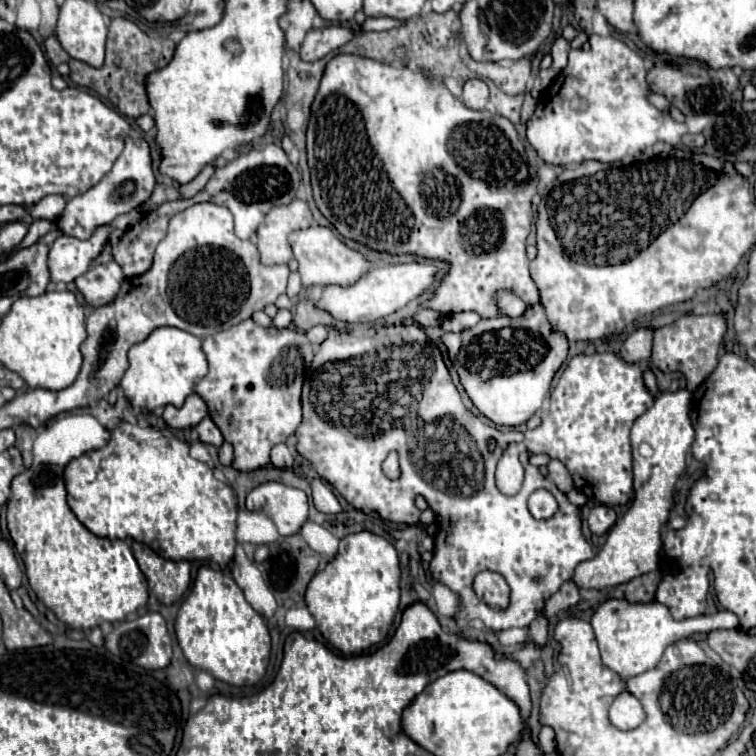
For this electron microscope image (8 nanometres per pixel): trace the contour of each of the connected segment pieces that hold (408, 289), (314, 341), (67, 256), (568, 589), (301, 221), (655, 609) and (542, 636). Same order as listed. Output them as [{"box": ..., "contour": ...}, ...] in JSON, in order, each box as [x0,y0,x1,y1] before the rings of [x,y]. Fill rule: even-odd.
[{"box":[319,261,437,323],"contour":[[[431,261],[383,265],[383,267],[371,269],[355,285],[349,285],[349,287],[329,285],[329,287],[325,287],[325,291],[319,299],[319,307],[329,311],[335,319],[341,319],[341,321],[371,323],[371,321],[383,319],[383,317],[399,311],[409,301],[423,295],[435,283],[435,279],[437,279],[437,265]]]},{"box":[305,325,327,349],"contour":[[[315,325],[315,327],[311,327],[309,331],[305,331],[305,335],[309,337],[311,345],[317,349],[317,347],[323,343],[323,339],[325,339],[325,335],[327,335],[327,329],[325,329],[323,325]]]},{"box":[49,227,111,283],"contour":[[[99,227],[91,239],[79,241],[75,237],[61,235],[53,241],[49,247],[49,273],[53,283],[71,283],[79,275],[83,275],[89,267],[89,263],[103,251],[103,245],[107,243],[107,235],[111,227]]]},{"box":[543,581,581,617],"contour":[[[565,581],[559,591],[555,595],[551,595],[545,603],[545,609],[543,609],[543,615],[545,617],[555,617],[559,611],[565,611],[565,609],[571,609],[575,607],[577,603],[581,601],[579,597],[579,587],[575,581]]]},{"box":[257,199,313,265],"contour":[[[293,199],[287,205],[273,207],[257,229],[257,247],[261,253],[261,263],[263,265],[289,263],[293,259],[293,251],[287,243],[289,233],[301,227],[309,227],[311,223],[313,223],[311,209],[301,199]]]},{"box":[591,599,739,677],"contour":[[[609,599],[599,605],[595,615],[591,617],[591,625],[597,635],[599,649],[609,653],[605,655],[605,663],[609,663],[609,669],[615,669],[621,677],[633,677],[653,669],[659,663],[667,645],[681,641],[685,637],[691,637],[695,633],[703,635],[715,629],[739,629],[739,619],[735,613],[721,609],[715,615],[701,615],[693,619],[675,621],[669,609],[661,603],[633,605],[633,603],[627,603],[625,599]]]},{"box":[529,617,547,645],"contour":[[[539,617],[529,625],[529,637],[535,645],[545,645],[547,641],[547,619]]]}]

